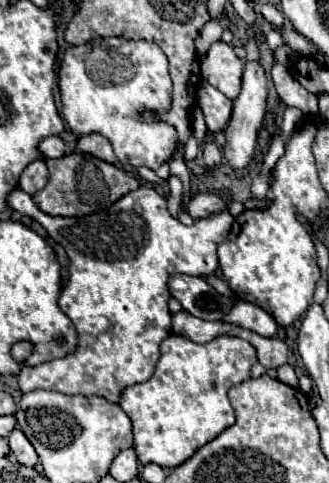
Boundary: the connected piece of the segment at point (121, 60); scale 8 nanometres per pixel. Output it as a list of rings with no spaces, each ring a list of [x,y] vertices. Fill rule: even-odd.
[[[96,37],[84,45],[70,47],[64,53],[64,59],[60,63],[58,71],[58,85],[60,85],[60,95],[62,95],[62,115],[64,121],[68,123],[70,131],[76,137],[84,137],[90,133],[100,133],[104,135],[110,143],[112,149],[118,157],[118,161],[124,167],[148,167],[156,171],[164,161],[172,159],[172,153],[176,149],[178,133],[174,127],[168,123],[144,123],[138,119],[138,111],[142,107],[164,111],[170,105],[172,97],[172,81],[168,75],[168,59],[164,51],[152,43],[152,41],[132,41],[124,37]]]

